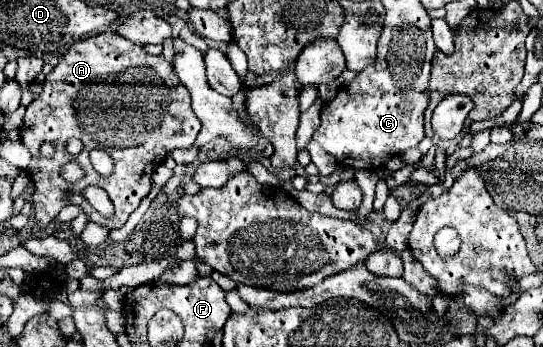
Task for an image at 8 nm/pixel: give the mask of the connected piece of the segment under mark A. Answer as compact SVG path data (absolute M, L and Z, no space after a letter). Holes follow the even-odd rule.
M105 31L87 39L77 41L75 45L69 47L69 51L61 57L61 61L55 65L55 69L45 77L43 81L43 93L27 105L25 111L25 127L21 131L21 143L31 151L33 161L29 165L29 177L33 179L33 209L35 209L35 219L39 227L47 227L65 205L81 205L85 215L95 221L97 225L105 225L109 229L121 227L127 217L139 207L141 199L149 193L151 185L151 173L153 169L175 149L189 149L195 143L195 137L201 130L201 122L193 109L191 109L191 97L189 91L177 81L177 75L173 73L171 63L163 55L149 55L143 45L131 43L123 37L119 37L113 31ZM77 137L83 141L85 149L75 155L75 161L85 169L85 179L79 183L67 183L65 179L59 177L61 165L71 161L71 153L67 153L67 139ZM43 141L51 141L57 145L57 151L51 159L43 159L39 155L39 145ZM91 149L103 149L107 151L113 161L115 161L115 171L109 179L103 179L89 161L89 151ZM87 185L99 185L101 189L107 191L109 199L115 205L113 217L101 217L87 199L81 195Z

